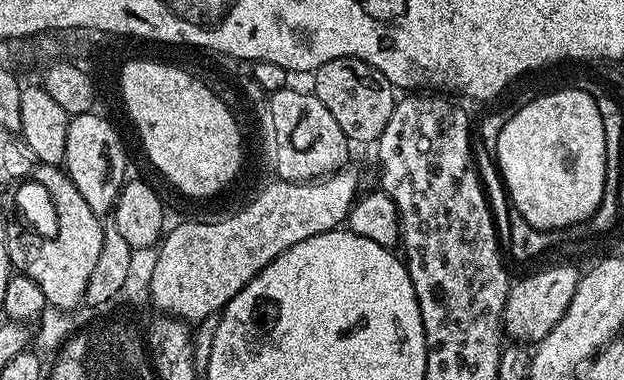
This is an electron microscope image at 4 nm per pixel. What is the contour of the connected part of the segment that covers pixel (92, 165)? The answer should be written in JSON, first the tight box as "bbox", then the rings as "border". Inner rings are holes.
{"bbox":[63,111,127,215],"border":[[[97,111],[74,116],[67,127],[67,155],[63,166],[71,183],[83,195],[83,200],[91,211],[99,215],[109,215],[121,194],[121,186],[127,180],[125,174],[125,145],[117,134],[117,129]]]}

